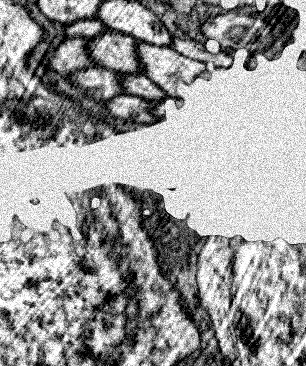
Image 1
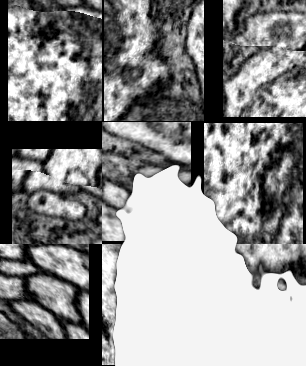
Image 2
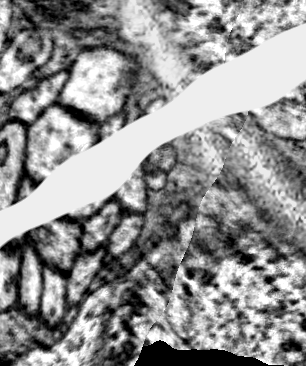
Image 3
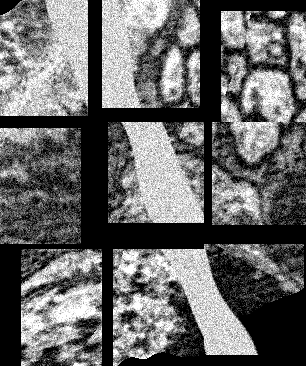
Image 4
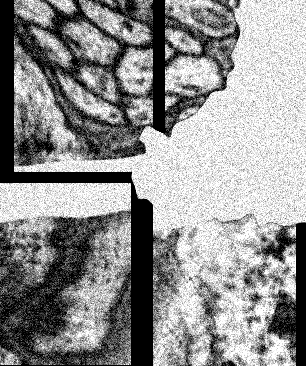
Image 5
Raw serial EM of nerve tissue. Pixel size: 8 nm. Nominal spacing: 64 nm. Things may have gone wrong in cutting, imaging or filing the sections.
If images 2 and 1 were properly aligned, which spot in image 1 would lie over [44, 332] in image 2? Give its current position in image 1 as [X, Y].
[81, 97]

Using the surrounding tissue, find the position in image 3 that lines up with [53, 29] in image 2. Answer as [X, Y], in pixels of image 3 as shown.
[125, 289]

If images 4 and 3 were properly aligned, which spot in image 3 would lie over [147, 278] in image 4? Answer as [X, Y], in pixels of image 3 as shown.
[202, 26]

